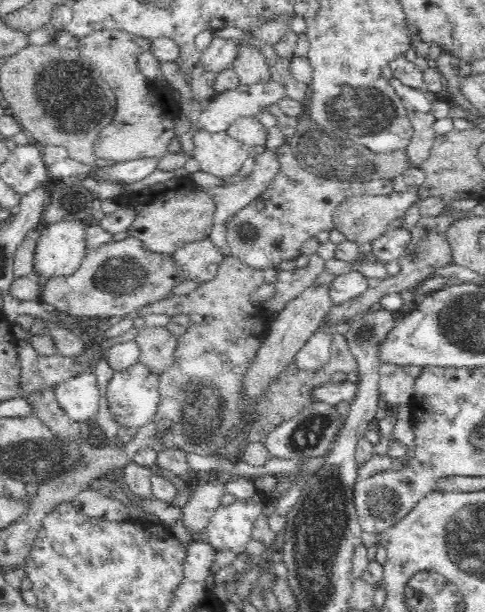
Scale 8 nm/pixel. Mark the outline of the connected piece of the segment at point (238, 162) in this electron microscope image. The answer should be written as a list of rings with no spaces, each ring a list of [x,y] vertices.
[[[203,128],[195,131],[193,143],[200,169],[217,177],[237,175],[251,151],[227,132],[209,132]]]

